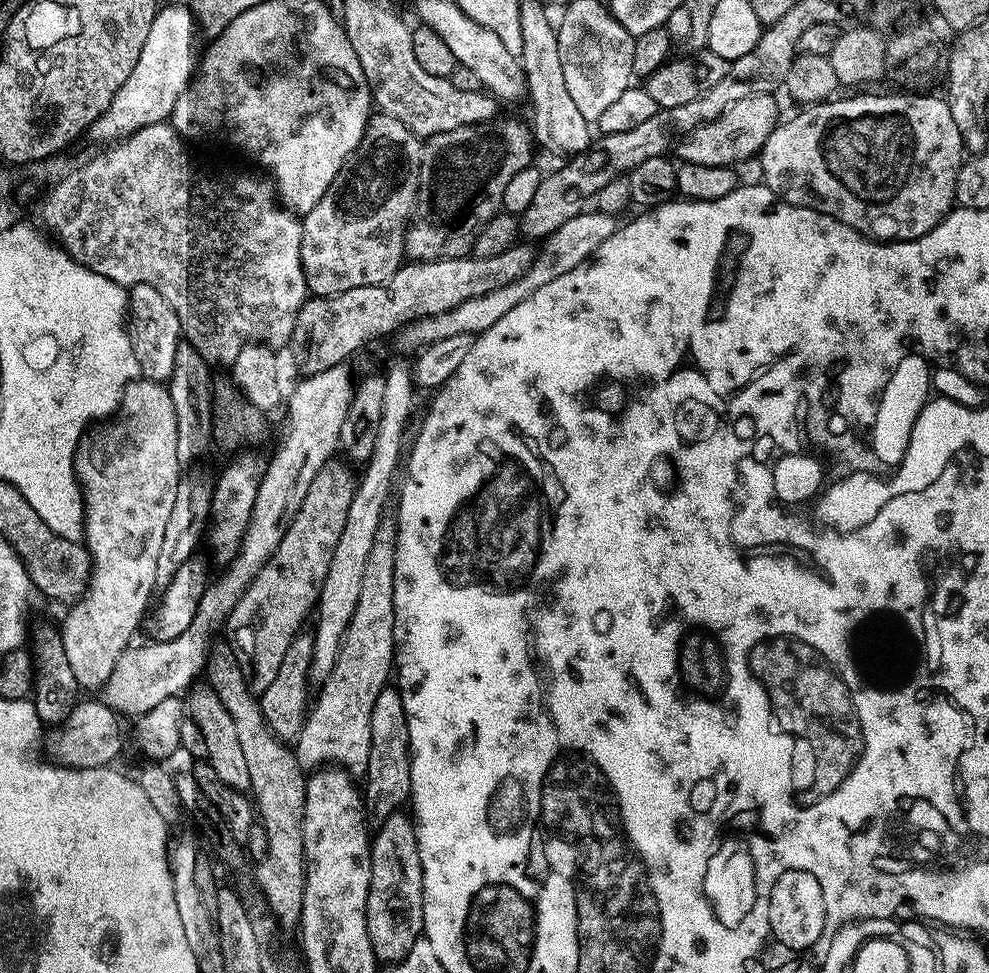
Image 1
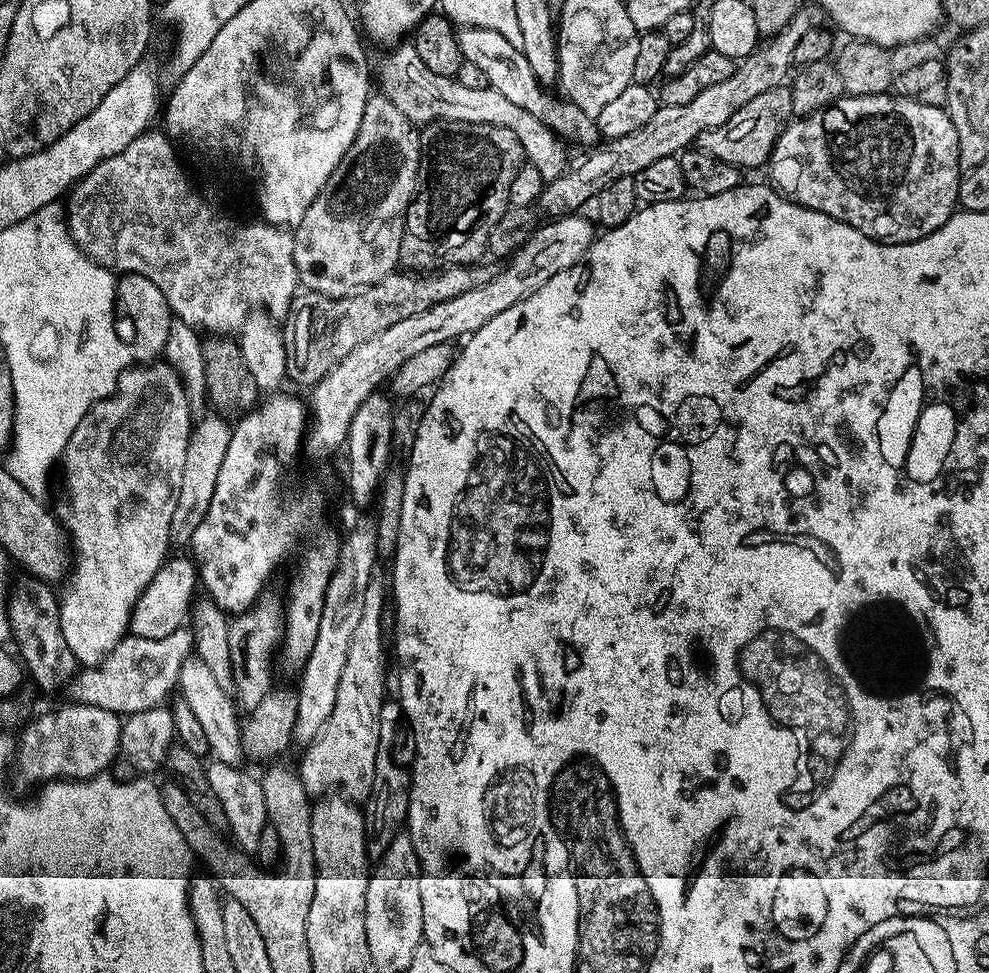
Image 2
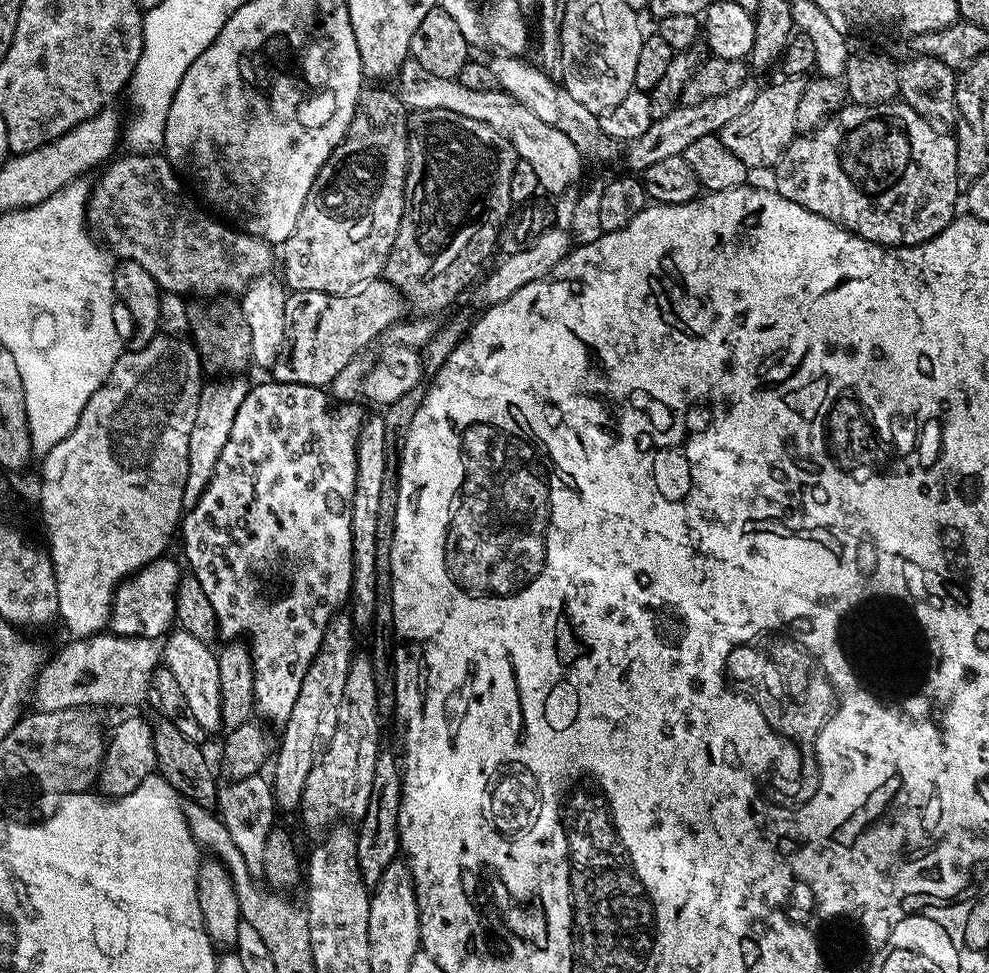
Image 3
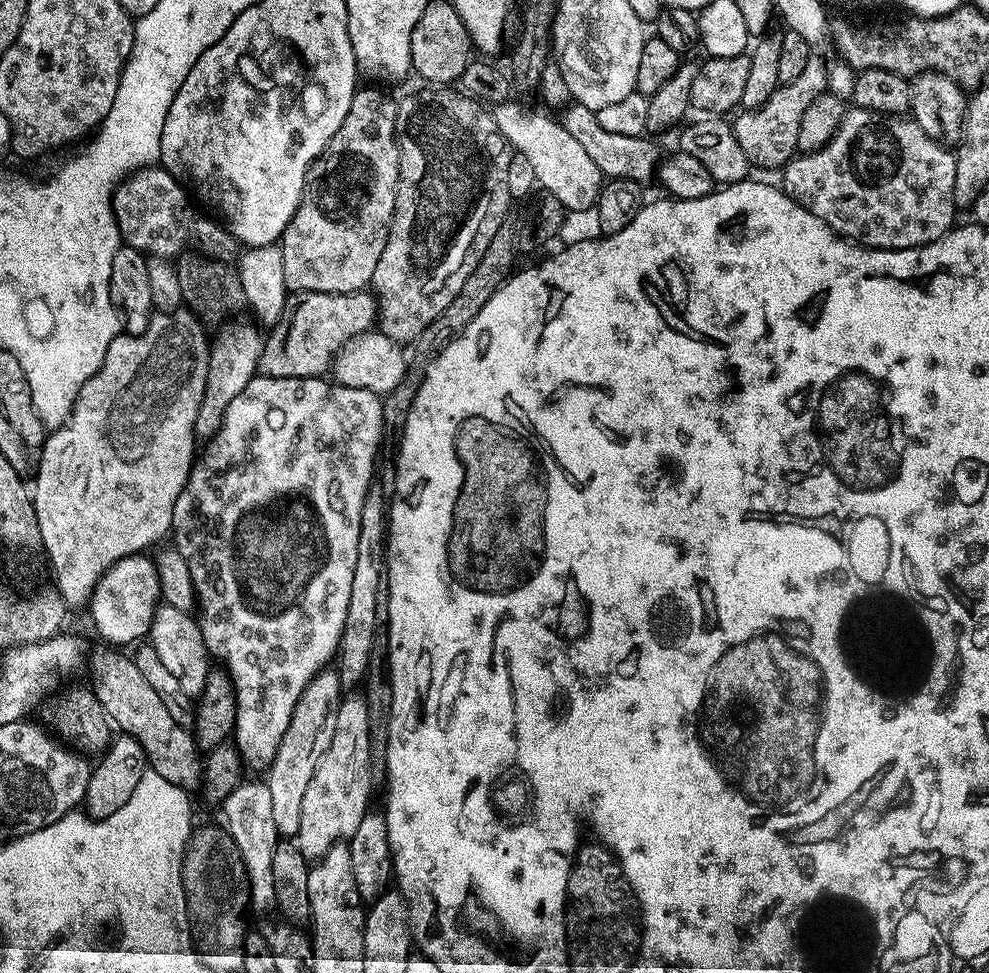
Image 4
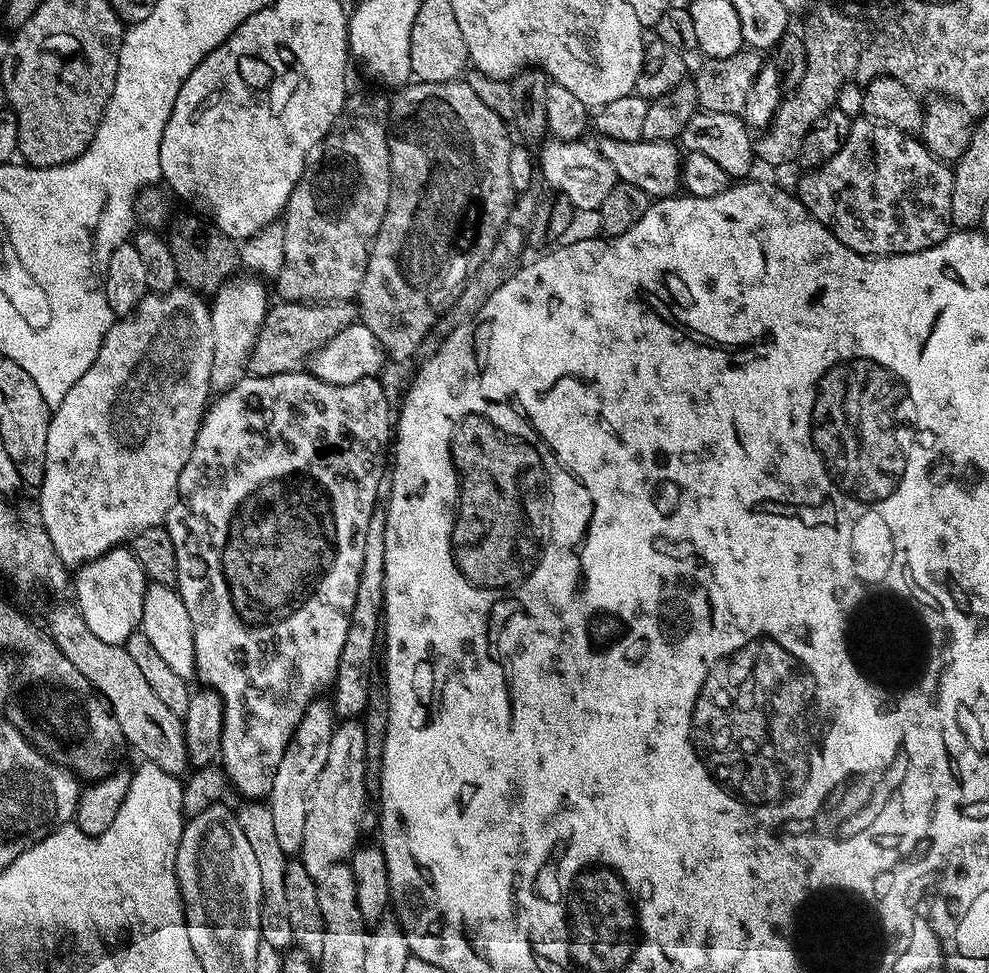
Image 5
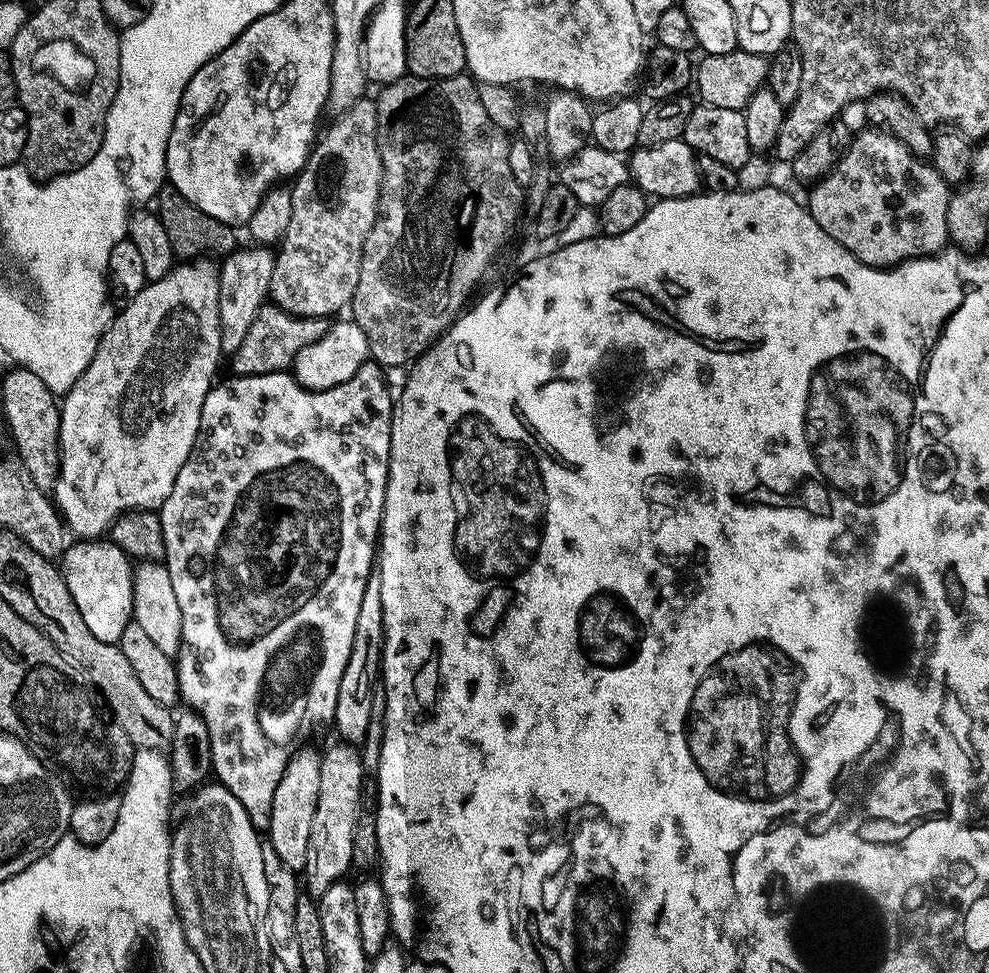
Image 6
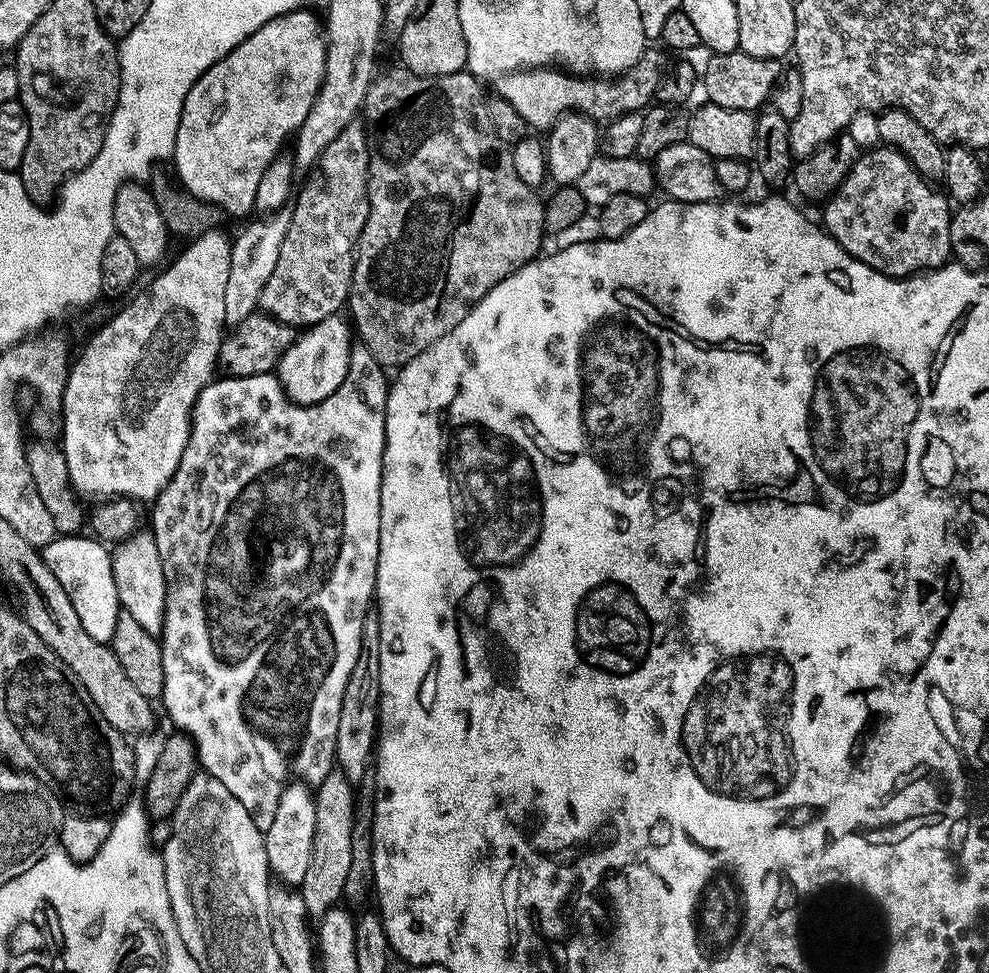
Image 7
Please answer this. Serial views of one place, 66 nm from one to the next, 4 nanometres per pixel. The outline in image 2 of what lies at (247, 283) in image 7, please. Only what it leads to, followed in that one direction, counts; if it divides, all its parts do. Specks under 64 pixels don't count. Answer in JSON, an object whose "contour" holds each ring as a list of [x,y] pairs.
{"contour":[[[204,414],[195,421],[192,433],[186,446],[186,462],[182,469],[182,486],[178,486],[178,498],[174,502],[174,518],[170,518],[168,534],[169,545],[191,545],[194,530],[198,530],[198,522],[206,518],[206,510],[210,510],[210,498],[214,498],[214,486],[218,482],[218,470],[222,470],[222,458],[226,458],[226,446],[230,446],[233,425],[224,424],[225,417],[220,414]]]}

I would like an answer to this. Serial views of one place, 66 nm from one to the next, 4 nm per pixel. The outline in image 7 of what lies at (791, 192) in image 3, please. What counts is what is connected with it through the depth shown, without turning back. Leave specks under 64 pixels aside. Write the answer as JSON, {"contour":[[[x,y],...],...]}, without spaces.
{"contour":[[[887,146],[869,148],[861,151],[857,155],[856,161],[852,164],[852,169],[846,174],[846,178],[840,183],[840,187],[827,197],[826,203],[822,208],[822,227],[828,235],[834,237],[840,243],[842,250],[846,250],[866,266],[870,266],[874,270],[878,270],[887,276],[914,276],[918,272],[927,272],[929,268],[941,268],[944,264],[949,263],[950,257],[952,256],[952,247],[950,246],[950,222],[952,221],[950,215],[950,200],[943,191],[939,190],[939,192],[935,192],[931,187],[935,188],[897,148]]]}

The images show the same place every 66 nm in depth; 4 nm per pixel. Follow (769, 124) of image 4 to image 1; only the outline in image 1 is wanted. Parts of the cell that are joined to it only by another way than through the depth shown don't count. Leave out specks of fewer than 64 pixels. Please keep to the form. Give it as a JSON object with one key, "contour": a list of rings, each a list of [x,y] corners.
{"contour":[[[772,94],[742,98],[742,102],[735,104],[723,116],[687,132],[675,145],[674,152],[681,156],[679,159],[683,163],[702,166],[735,166],[744,159],[755,157],[781,119],[780,112],[776,109],[776,98]]]}

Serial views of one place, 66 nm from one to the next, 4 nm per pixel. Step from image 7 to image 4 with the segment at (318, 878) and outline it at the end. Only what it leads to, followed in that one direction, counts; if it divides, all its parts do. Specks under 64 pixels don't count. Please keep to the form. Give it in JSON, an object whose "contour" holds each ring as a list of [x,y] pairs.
{"contour":[[[348,694],[341,699],[338,726],[334,726],[334,739],[330,742],[330,750],[322,754],[322,762],[318,762],[318,770],[314,770],[314,778],[310,778],[310,786],[306,786],[306,794],[302,797],[302,819],[294,842],[309,862],[321,860],[330,850],[330,846],[348,841],[354,830],[358,830],[358,822],[362,822],[362,818],[370,811],[368,799],[374,793],[370,782],[370,720],[367,717],[365,697],[360,694],[352,695],[356,694]]]}

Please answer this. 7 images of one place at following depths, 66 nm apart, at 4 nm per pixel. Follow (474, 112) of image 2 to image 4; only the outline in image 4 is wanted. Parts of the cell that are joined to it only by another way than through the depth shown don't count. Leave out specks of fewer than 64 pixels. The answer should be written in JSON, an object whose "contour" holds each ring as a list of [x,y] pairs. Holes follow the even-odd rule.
{"contour":[[[515,102],[500,103],[491,109],[498,130],[508,139],[517,153],[523,154],[534,166],[534,174],[539,187],[545,193],[558,198],[567,211],[586,210],[593,207],[600,196],[606,178],[594,166],[594,161],[574,142],[564,130],[563,123],[551,120],[540,112],[524,112]],[[532,132],[536,132],[532,136]],[[540,132],[548,132],[543,136]]]}

